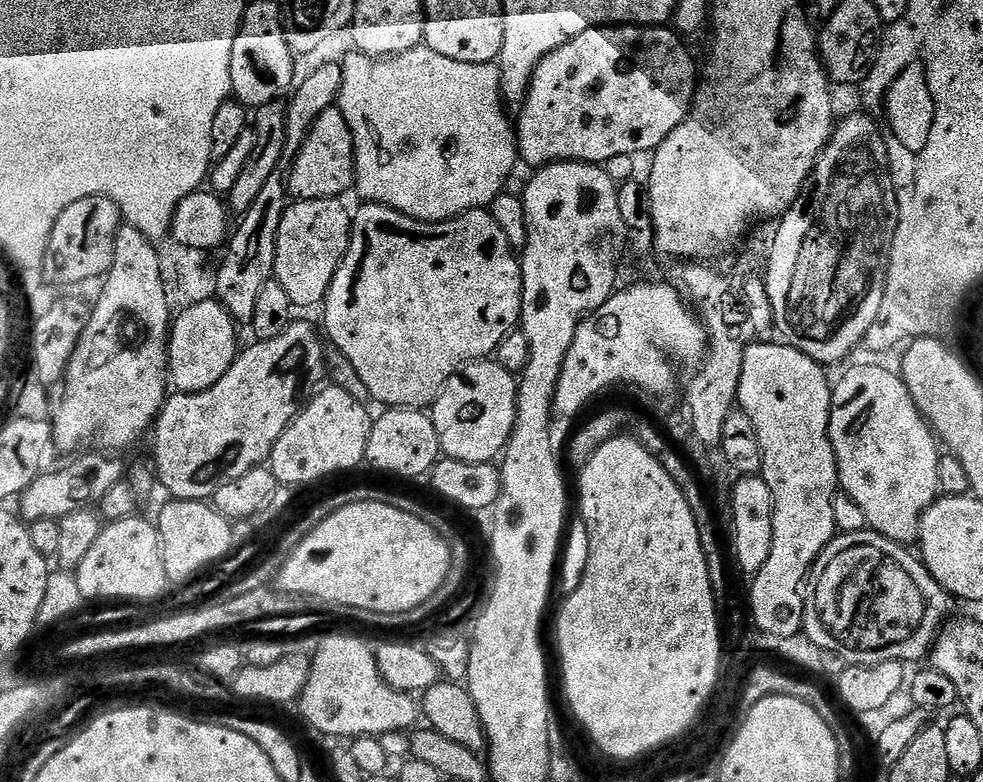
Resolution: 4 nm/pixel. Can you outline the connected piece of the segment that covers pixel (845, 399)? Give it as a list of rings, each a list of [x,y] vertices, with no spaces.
[[[860,364],[850,369],[840,381],[835,381],[828,436],[832,439],[836,469],[840,475],[838,484],[843,495],[858,502],[871,531],[908,546],[911,540],[913,543],[917,539],[924,512],[938,499],[938,462],[942,452],[928,421],[916,408],[908,387],[893,369],[892,372],[876,364]]]

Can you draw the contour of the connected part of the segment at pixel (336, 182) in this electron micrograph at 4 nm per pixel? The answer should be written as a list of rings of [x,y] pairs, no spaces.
[[[333,106],[318,114],[302,146],[291,157],[290,164],[292,169],[286,175],[286,192],[293,201],[335,200],[343,197],[347,188],[353,187],[356,151],[348,133],[348,123],[344,121],[339,107]]]

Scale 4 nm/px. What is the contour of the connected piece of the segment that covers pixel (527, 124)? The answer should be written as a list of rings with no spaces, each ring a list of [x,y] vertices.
[[[605,26],[586,30],[573,40],[567,40],[562,46],[558,46],[558,50],[546,54],[546,58],[542,58],[542,62],[538,62],[538,66],[532,72],[532,79],[528,81],[528,92],[525,93],[518,108],[520,117],[514,120],[516,151],[519,159],[523,163],[525,160],[532,170],[539,170],[547,165],[561,162],[602,166],[610,158],[618,158],[618,154],[636,158],[639,157],[639,152],[645,152],[645,154],[655,152],[658,146],[662,146],[662,142],[666,142],[666,138],[676,129],[677,125],[688,116],[688,109],[692,107],[698,87],[698,64],[696,68],[691,54],[684,49],[682,41],[684,40],[668,26]]]

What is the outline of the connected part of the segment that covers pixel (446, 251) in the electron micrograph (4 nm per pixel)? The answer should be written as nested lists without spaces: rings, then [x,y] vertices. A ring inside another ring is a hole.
[[[364,202],[364,203],[361,203],[361,204],[360,204],[360,205],[359,205],[359,206],[360,206],[360,207],[361,207],[361,208],[360,208],[360,209],[358,209],[358,210],[357,210],[357,212],[354,212],[354,215],[353,215],[353,216],[352,216],[352,217],[351,217],[351,220],[350,220],[350,231],[349,231],[349,234],[348,234],[348,249],[347,249],[347,250],[346,250],[346,254],[345,254],[345,255],[344,255],[344,261],[342,261],[342,263],[340,263],[340,265],[339,265],[339,266],[338,266],[338,270],[337,270],[337,271],[336,271],[336,273],[335,273],[335,274],[334,274],[334,282],[333,282],[333,283],[332,283],[332,285],[331,285],[331,286],[330,286],[330,290],[329,290],[329,291],[328,291],[328,297],[327,297],[327,298],[326,298],[326,299],[324,299],[324,302],[323,302],[323,305],[322,305],[322,311],[324,311],[324,328],[325,328],[325,329],[324,329],[324,328],[323,328],[323,331],[324,331],[324,332],[325,332],[325,333],[326,333],[326,336],[327,336],[327,332],[326,332],[326,331],[328,331],[328,336],[329,336],[329,338],[330,338],[330,339],[332,339],[332,342],[330,342],[330,344],[331,344],[331,347],[332,347],[332,348],[337,348],[337,349],[338,349],[338,350],[340,350],[340,351],[341,351],[341,352],[342,352],[342,354],[344,354],[344,355],[345,355],[345,356],[346,356],[346,358],[348,358],[348,359],[349,359],[349,360],[350,360],[350,363],[351,363],[351,365],[352,365],[352,366],[354,366],[354,368],[355,368],[355,369],[356,369],[356,370],[357,370],[357,372],[358,372],[358,376],[359,376],[359,378],[362,378],[362,382],[364,382],[364,383],[365,383],[365,384],[366,384],[366,390],[368,390],[368,391],[369,391],[369,394],[370,394],[370,396],[371,396],[371,399],[372,399],[372,400],[373,400],[373,401],[375,401],[375,403],[376,403],[376,402],[378,402],[378,403],[380,403],[380,404],[384,404],[384,405],[380,405],[380,406],[387,406],[387,407],[388,407],[388,408],[418,408],[418,409],[421,409],[421,410],[424,410],[424,409],[427,409],[427,408],[428,408],[428,407],[429,407],[429,406],[431,406],[431,404],[432,404],[432,403],[434,403],[434,401],[435,401],[435,400],[436,400],[436,395],[437,395],[437,394],[438,394],[438,393],[440,393],[440,391],[441,391],[441,390],[442,390],[442,386],[443,386],[443,385],[444,385],[444,383],[446,383],[446,382],[447,382],[447,381],[448,381],[448,380],[449,380],[449,379],[450,379],[450,378],[451,378],[451,377],[452,377],[452,376],[453,376],[453,374],[454,374],[454,373],[456,373],[456,371],[457,371],[457,370],[459,370],[459,369],[460,369],[460,368],[465,368],[465,366],[467,366],[467,364],[473,364],[473,363],[474,363],[474,361],[476,361],[476,360],[487,360],[487,359],[489,359],[489,357],[491,357],[491,356],[492,356],[492,355],[493,355],[493,353],[495,353],[495,351],[496,351],[496,347],[497,347],[497,346],[498,346],[498,342],[502,342],[502,338],[503,338],[503,337],[504,337],[504,336],[505,336],[505,335],[506,335],[506,333],[508,333],[508,332],[510,332],[510,331],[513,331],[513,329],[515,329],[515,328],[516,328],[516,327],[517,327],[517,325],[519,325],[519,323],[520,323],[520,311],[521,311],[521,310],[522,310],[522,302],[523,302],[523,301],[524,301],[524,279],[523,279],[523,278],[522,278],[522,270],[521,270],[521,269],[520,269],[520,260],[519,260],[519,259],[518,259],[518,256],[517,256],[517,253],[516,253],[516,252],[515,252],[515,251],[514,251],[514,250],[513,250],[513,248],[512,248],[512,247],[511,247],[511,246],[510,246],[510,242],[509,242],[509,241],[508,241],[508,239],[507,239],[507,238],[506,238],[506,234],[505,234],[505,233],[504,233],[504,231],[503,231],[503,230],[502,230],[502,226],[498,226],[498,222],[494,222],[494,218],[493,218],[493,217],[492,217],[492,214],[491,214],[491,211],[488,211],[488,210],[485,210],[485,209],[483,209],[483,208],[479,208],[479,209],[478,209],[478,210],[470,210],[470,211],[469,211],[469,212],[467,212],[467,213],[466,213],[466,214],[462,214],[462,215],[461,215],[461,216],[455,216],[455,218],[453,218],[453,219],[452,219],[452,220],[437,220],[437,221],[435,221],[435,222],[429,222],[429,221],[426,221],[426,220],[415,220],[415,219],[414,219],[414,218],[410,218],[410,217],[409,217],[409,216],[407,216],[407,215],[406,215],[406,214],[402,214],[402,213],[401,213],[401,212],[399,212],[399,211],[398,211],[398,210],[394,210],[394,209],[393,209],[393,208],[387,208],[387,207],[386,207],[386,206],[382,206],[382,205],[381,205],[381,204],[370,204],[370,203],[367,203],[367,202]]]

